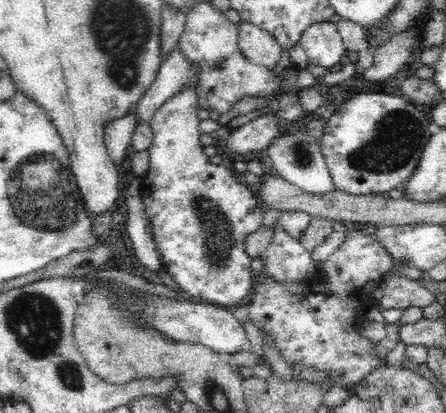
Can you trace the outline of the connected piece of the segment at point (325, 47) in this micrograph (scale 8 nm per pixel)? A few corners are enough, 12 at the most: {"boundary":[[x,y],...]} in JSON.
{"boundary":[[337,24],[308,26],[299,41],[311,64],[339,64],[347,48]]}

